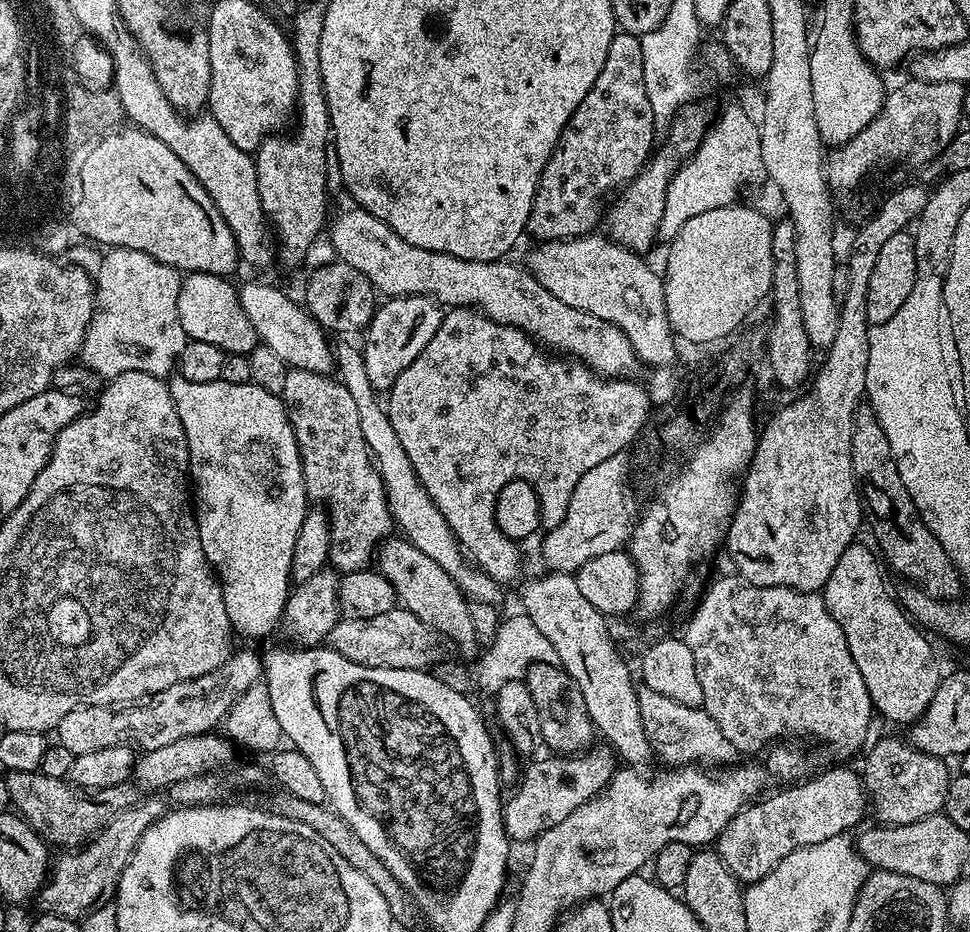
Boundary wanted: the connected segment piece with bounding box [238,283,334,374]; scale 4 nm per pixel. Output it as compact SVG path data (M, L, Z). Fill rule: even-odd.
M240 284L238 288L242 310L246 310L246 318L254 322L254 330L259 343L265 344L282 362L289 368L301 368L302 370L314 370L325 374L331 373L334 368L334 344L330 339L329 333L320 327L320 323L309 316L307 311L299 303L296 304L280 288L275 288L272 284Z

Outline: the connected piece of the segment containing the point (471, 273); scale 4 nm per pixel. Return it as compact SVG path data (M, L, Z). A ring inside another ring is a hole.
M352 206L335 220L336 217L331 221L330 232L332 228L332 248L340 255L337 257L354 266L354 270L362 270L381 297L431 296L437 304L448 308L474 308L494 322L522 330L553 353L579 360L605 378L632 378L636 371L641 371L634 346L618 326L566 306L566 302L554 298L546 286L537 282L527 267L508 264L507 259L474 262L410 246L382 218L374 218L374 214L359 206Z

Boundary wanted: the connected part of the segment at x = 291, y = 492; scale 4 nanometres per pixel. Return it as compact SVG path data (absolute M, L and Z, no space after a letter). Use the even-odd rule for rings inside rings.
M176 374L171 377L168 384L170 394L176 403L178 418L182 422L182 430L186 434L188 443L188 467L190 469L190 480L194 485L194 504L198 509L198 534L202 538L202 550L206 558L216 569L216 575L224 591L226 602L226 614L230 618L233 629L244 636L268 636L275 628L278 621L284 615L284 607L288 602L290 585L292 584L292 551L294 550L294 538L298 538L298 530L302 530L304 514L310 507L310 501L304 492L304 475L302 474L302 462L298 442L294 438L294 430L288 421L288 415L284 409L283 399L275 392L267 392L262 386L251 382L235 384L219 379L214 382L190 382L185 376Z

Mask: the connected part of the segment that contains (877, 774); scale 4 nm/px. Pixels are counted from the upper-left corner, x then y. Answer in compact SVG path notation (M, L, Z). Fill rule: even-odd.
M880 740L876 745L873 743L867 749L868 757L864 760L862 767L862 779L867 799L870 801L870 808L876 811L876 816L881 825L891 826L894 824L909 824L918 822L922 818L930 818L937 815L943 809L946 802L946 790L950 779L950 771L943 759L938 756L931 756L922 750L918 750L910 742L904 744L900 740Z

